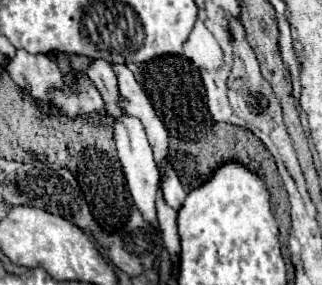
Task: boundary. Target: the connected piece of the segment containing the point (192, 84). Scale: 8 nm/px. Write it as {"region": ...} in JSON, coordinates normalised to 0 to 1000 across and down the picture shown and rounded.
{"region":[[[509,193],[478,204],[441,232],[441,267],[447,267],[447,319],[472,358],[484,400],[497,400],[497,421],[509,428],[509,442],[528,470],[528,568],[565,639],[571,667],[584,674],[584,667],[634,646],[652,625],[658,596],[702,561],[739,561],[739,568],[764,575],[783,604],[807,611],[832,646],[832,667],[845,681],[851,758],[870,786],[870,856],[888,891],[894,821],[901,821],[894,674],[882,667],[882,639],[863,611],[845,540],[807,498],[807,484],[795,484],[764,449],[745,449],[733,435],[671,428],[652,407],[640,358],[634,358],[634,323],[627,323],[634,295],[627,295],[621,253],[587,207],[556,193]]]}

